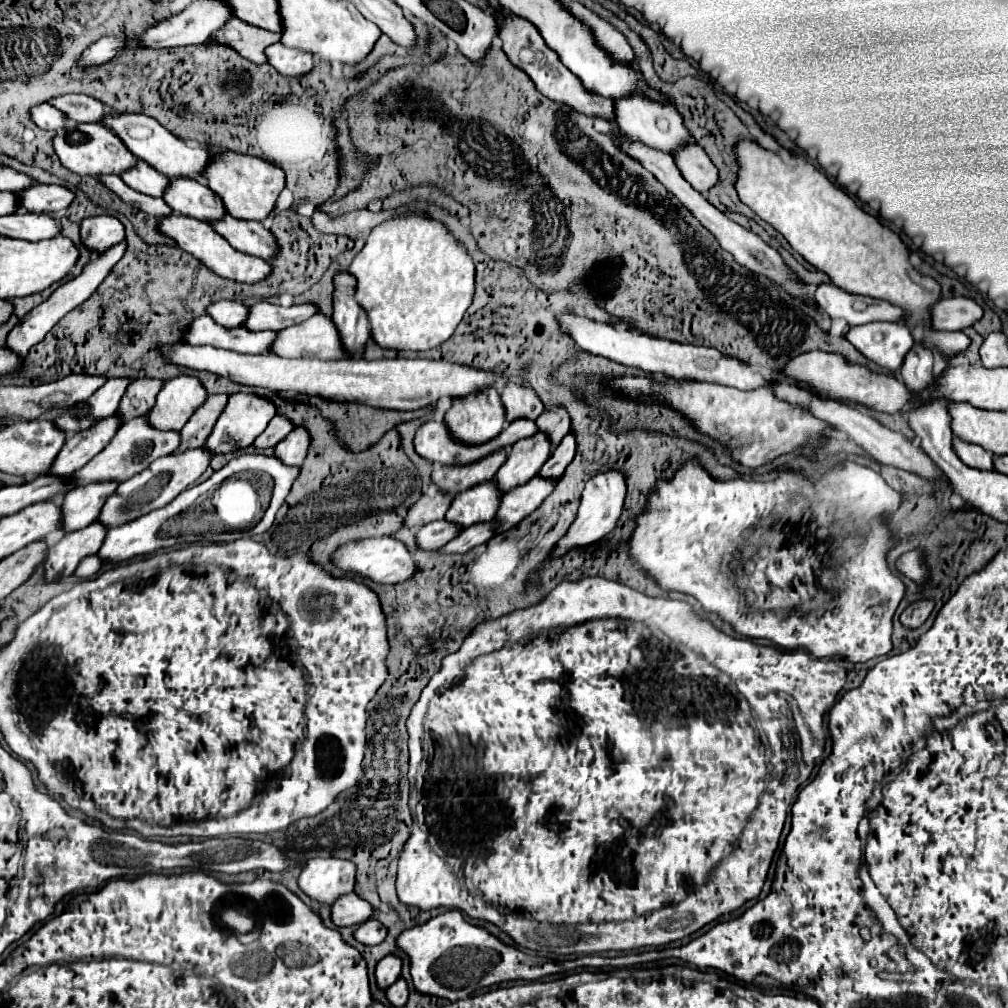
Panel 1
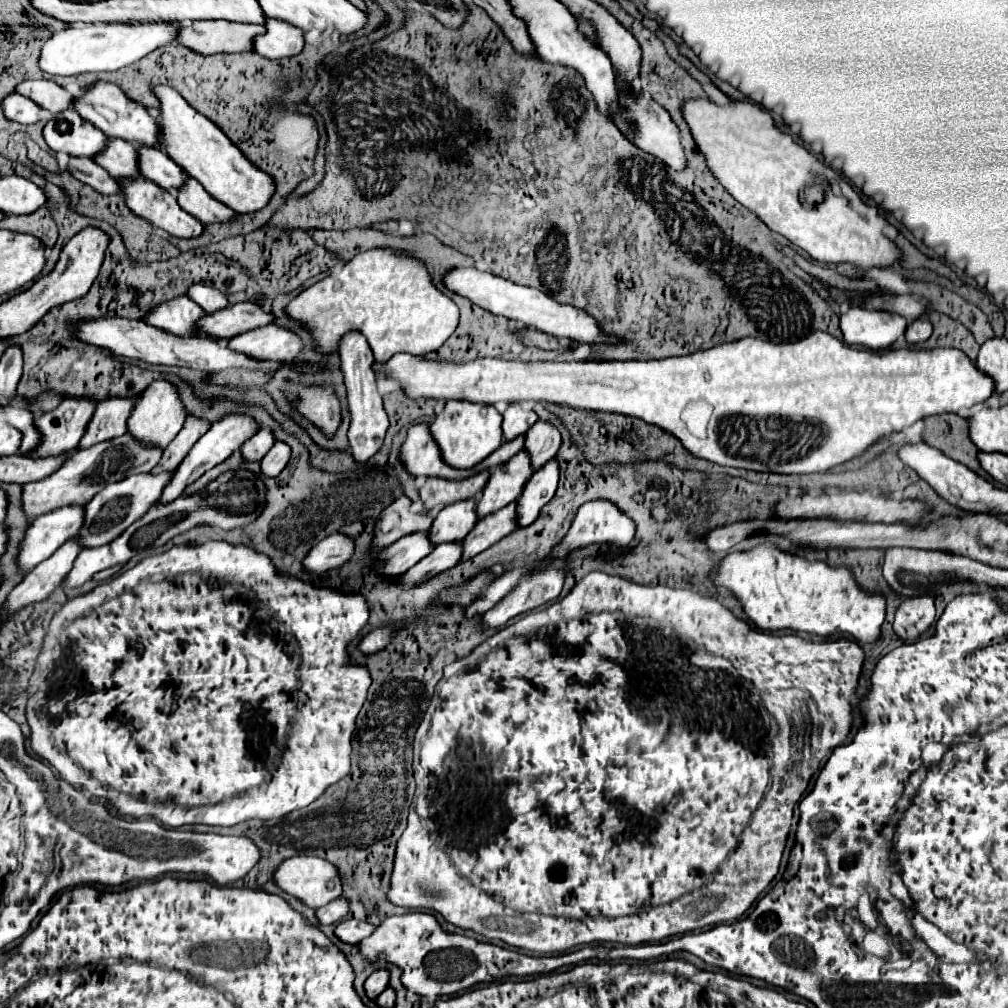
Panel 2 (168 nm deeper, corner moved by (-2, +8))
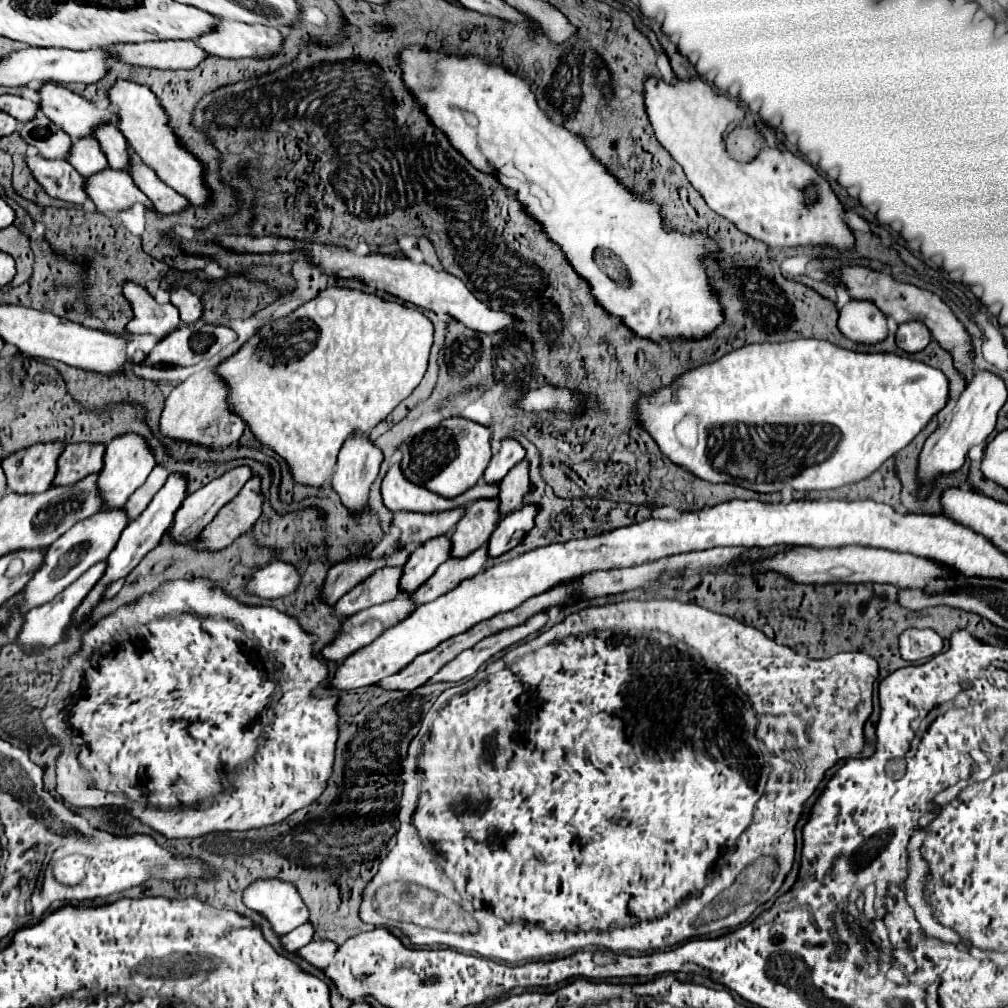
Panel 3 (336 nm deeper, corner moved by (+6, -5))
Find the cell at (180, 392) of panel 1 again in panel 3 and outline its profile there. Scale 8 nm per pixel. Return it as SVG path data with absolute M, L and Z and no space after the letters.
M120 434L116 436L108 446L106 446L106 454L104 454L104 468L100 472L98 478L98 486L100 492L104 494L104 508L112 508L112 506L124 506L128 502L128 498L134 494L136 488L140 488L148 474L152 472L152 468L156 466L154 460L154 452L148 444L148 440L140 434Z

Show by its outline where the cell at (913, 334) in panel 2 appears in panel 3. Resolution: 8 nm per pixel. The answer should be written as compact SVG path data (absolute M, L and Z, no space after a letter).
M908 322L908 324L900 324L898 326L896 344L898 344L900 350L904 350L908 354L924 350L930 340L932 340L932 334L928 332L928 328L924 328L924 324Z

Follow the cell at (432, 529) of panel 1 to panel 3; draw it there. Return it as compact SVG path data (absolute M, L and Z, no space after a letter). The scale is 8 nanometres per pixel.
M386 566L376 570L372 576L362 580L350 592L346 592L336 604L336 614L348 618L372 604L382 604L384 600L392 600L398 592L400 578L404 574L404 566Z

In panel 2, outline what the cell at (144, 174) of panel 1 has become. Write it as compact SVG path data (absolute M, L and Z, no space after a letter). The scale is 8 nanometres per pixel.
M108 139L108 147L94 155L94 161L104 167L114 179L138 177L138 153L136 147L124 139Z

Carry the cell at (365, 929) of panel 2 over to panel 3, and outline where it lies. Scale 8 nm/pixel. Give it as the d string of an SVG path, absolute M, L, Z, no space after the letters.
M324 940L324 942L310 942L304 948L298 950L298 954L308 960L310 964L314 964L316 968L326 968L328 964L332 964L334 954L338 950L338 944L332 940Z

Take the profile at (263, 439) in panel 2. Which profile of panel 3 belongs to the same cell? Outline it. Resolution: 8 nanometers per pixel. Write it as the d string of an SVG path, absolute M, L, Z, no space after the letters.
M238 466L238 468L232 468L228 470L226 474L222 474L220 478L214 478L212 482L208 482L204 488L200 488L198 492L194 494L188 494L186 500L184 500L184 506L178 508L176 512L176 518L174 518L174 524L170 528L170 534L176 538L176 540L190 540L190 538L196 538L212 520L214 516L218 514L220 508L224 508L244 486L244 482L252 476L252 468L250 466Z

